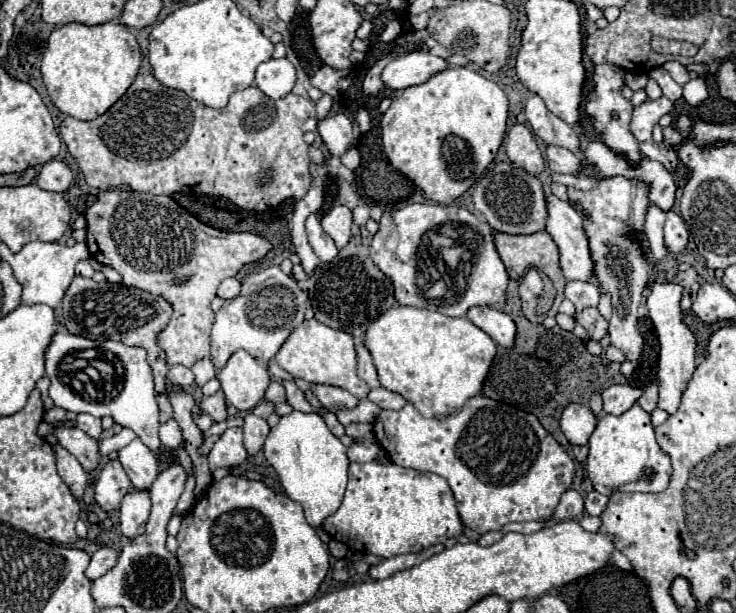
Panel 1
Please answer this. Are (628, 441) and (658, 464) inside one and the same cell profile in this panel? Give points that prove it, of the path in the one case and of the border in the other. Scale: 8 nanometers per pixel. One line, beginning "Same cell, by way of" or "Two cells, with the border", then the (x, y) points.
Same cell, by way of (651, 441)

